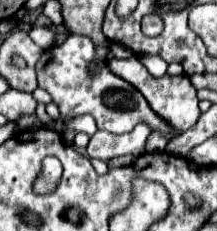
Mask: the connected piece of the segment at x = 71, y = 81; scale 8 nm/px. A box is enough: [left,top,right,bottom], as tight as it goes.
[36,35,168,135]

